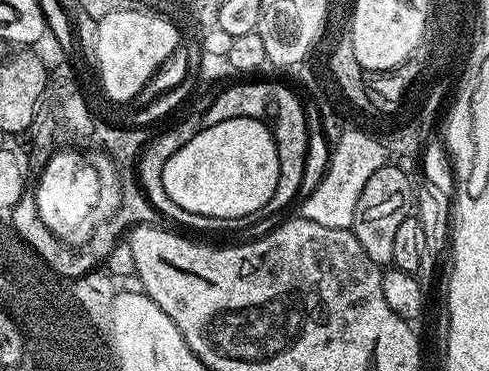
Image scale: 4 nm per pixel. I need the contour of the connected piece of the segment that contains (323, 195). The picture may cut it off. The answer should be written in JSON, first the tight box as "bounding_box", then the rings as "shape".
{"bounding_box":[300,128,387,229],"shape":[[[346,128],[342,138],[332,146],[333,168],[327,167],[321,182],[300,202],[300,216],[311,219],[311,223],[320,223],[332,229],[352,229],[355,219],[355,203],[359,203],[359,195],[367,179],[379,171],[387,163],[385,145],[376,141],[369,133],[361,129]]]}

